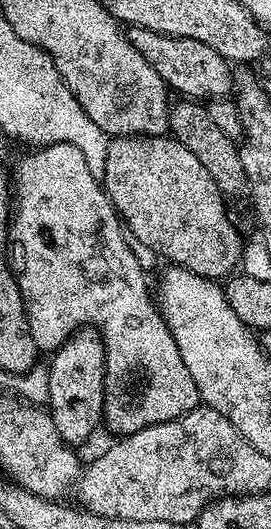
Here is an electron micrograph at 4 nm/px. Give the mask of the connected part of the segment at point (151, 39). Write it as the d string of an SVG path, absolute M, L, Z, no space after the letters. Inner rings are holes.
M131 27L128 35L130 44L160 74L166 87L178 92L182 98L193 98L198 102L209 102L215 98L226 98L231 95L236 80L230 76L231 65L212 46L204 42L196 42L196 38L180 38L153 32L147 28ZM190 96L190 97L186 97Z

